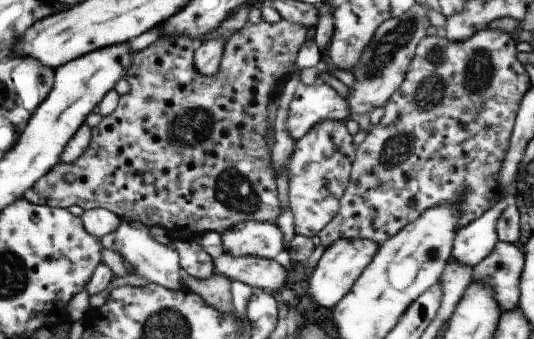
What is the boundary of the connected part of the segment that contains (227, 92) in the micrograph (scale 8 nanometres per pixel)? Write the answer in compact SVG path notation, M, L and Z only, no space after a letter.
M281 19L279 23L269 24L261 22L258 25L245 23L242 29L227 39L224 55L219 70L211 76L203 76L194 67L194 51L196 45L186 36L161 36L155 43L149 45L140 53L131 57L131 65L125 71L124 79L129 83L130 89L127 94L122 94L119 106L111 115L105 117L97 127L92 128L92 137L89 146L83 154L72 163L57 163L46 175L37 181L36 186L31 187L25 195L33 204L46 204L48 207L68 208L72 205L81 206L83 210L104 208L111 211L117 218L137 221L147 228L160 225L169 232L173 239L188 240L206 232L217 232L223 234L231 230L239 223L249 221L275 222L280 213L280 202L276 187L276 172L272 165L272 149L267 143L267 131L272 128L269 122L269 111L267 107L271 103L271 95L275 89L275 79L287 79L291 68L297 60L300 48L306 43L309 29L298 24L290 23Z

